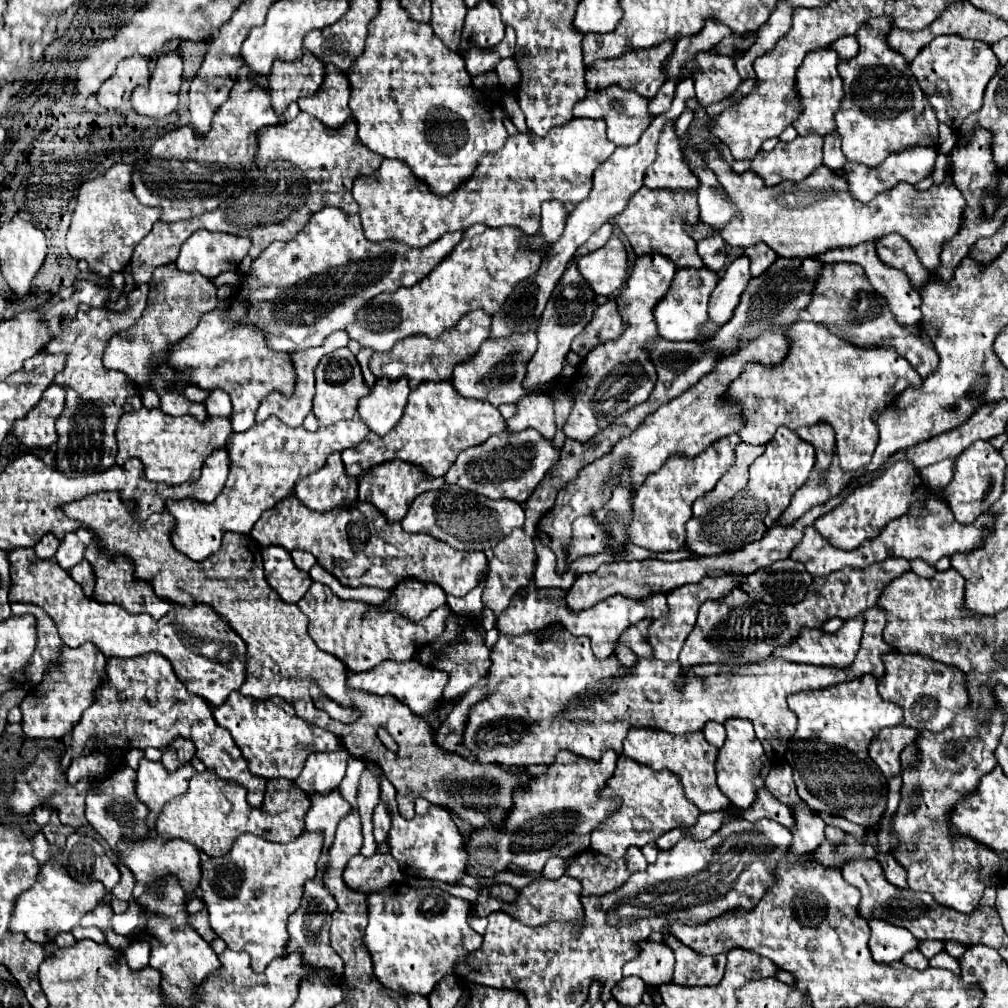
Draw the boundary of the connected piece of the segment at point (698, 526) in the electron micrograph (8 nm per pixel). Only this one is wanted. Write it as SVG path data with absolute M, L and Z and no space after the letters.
M781 426L775 432L773 440L765 446L763 456L749 466L749 480L745 490L735 494L731 500L721 502L717 508L709 510L705 518L691 518L685 524L687 534L683 548L693 552L693 556L711 556L733 552L753 540L761 540L761 536L765 536L765 532L777 522L777 518L789 506L795 490L801 488L801 484L807 480L813 464L813 446L801 440L793 430Z

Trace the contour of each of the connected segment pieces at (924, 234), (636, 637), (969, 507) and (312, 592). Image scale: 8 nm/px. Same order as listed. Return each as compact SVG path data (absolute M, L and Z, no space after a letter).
M701 142L695 148L703 152L705 164L715 172L727 198L735 204L735 216L719 232L729 246L745 248L755 242L765 242L779 256L811 258L833 246L857 246L897 232L917 248L921 264L925 264L927 270L933 270L939 262L941 244L961 228L965 200L953 186L951 176L945 184L931 186L927 192L919 192L911 184L897 184L891 192L883 192L869 204L861 206L861 202L849 196L845 180L839 180L839 176L825 166L813 170L807 180L801 180L799 184L785 182L775 186L771 194L771 188L767 188L755 172L733 172L733 168L719 156L715 144Z
M645 618L633 626L629 626L621 636L619 636L619 644L623 646L629 646L633 652L637 652L637 656L641 658L653 658L649 656L649 644L645 644L645 636L647 636L647 630L651 626L651 620Z
M975 442L955 460L953 480L945 488L945 500L955 514L955 520L961 524L971 524L981 512L989 510L989 506L1001 496L1001 482L1005 476L1007 464L999 450L995 450L989 442Z
M319 582L311 584L309 592L297 602L297 606L309 618L309 636L313 638L317 648L343 660L349 672L369 670L383 660L411 660L419 648L431 644L445 630L445 620L451 614L451 608L445 606L437 608L437 612L431 612L425 620L411 622L401 614L397 616L397 612L375 608L367 602L341 600L329 586Z

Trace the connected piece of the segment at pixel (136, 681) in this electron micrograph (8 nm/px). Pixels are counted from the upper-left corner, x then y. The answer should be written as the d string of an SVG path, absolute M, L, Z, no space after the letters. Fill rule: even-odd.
M145 654L133 660L117 660L109 658L105 666L107 678L103 684L93 692L93 704L83 712L79 724L73 728L73 742L71 754L83 754L85 744L89 738L99 736L109 750L121 748L139 748L145 750L149 746L165 750L173 740L187 738L193 740L199 760L213 768L223 780L233 780L243 784L249 790L249 804L261 806L265 796L267 780L253 776L241 756L241 750L221 728L211 714L211 708L199 696L189 696L181 680L177 680L169 660L161 654Z

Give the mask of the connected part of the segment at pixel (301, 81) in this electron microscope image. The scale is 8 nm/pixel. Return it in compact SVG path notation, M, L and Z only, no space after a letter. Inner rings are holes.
M305 52L301 60L293 62L277 62L271 68L269 94L271 104L279 116L287 112L287 106L303 96L313 96L323 82L325 70L323 62L319 62L313 54Z

